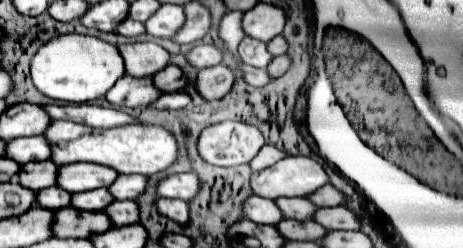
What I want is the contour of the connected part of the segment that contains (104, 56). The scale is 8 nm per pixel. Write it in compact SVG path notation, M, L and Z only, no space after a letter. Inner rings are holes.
M60 34L36 52L30 70L34 86L48 98L82 104L102 98L114 86L114 82L124 74L124 60L114 44L96 36Z

